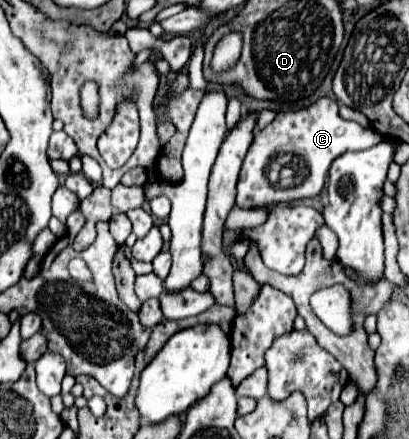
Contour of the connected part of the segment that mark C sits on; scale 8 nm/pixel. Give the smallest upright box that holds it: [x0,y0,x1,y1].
[237,97,381,209]

